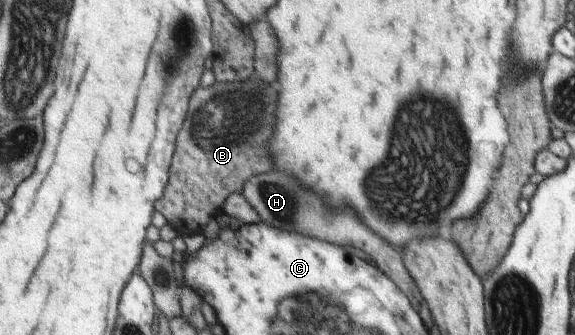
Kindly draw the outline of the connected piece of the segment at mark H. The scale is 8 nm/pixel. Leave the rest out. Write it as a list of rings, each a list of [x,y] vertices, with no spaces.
[[[272,171],[250,176],[244,183],[241,194],[264,223],[275,225],[276,228],[304,234],[306,237],[331,242],[337,246],[347,245],[361,249],[374,260],[375,265],[381,272],[399,286],[402,293],[411,301],[416,312],[423,312],[424,301],[419,288],[416,287],[411,274],[404,269],[398,251],[394,251],[394,245],[388,245],[388,241],[384,241],[380,235],[372,233],[363,222],[354,217],[352,211],[344,209],[340,213],[330,215],[320,205],[320,201],[312,193],[298,187],[298,183],[294,179],[286,179],[284,175],[278,175],[278,173],[272,173]]]

